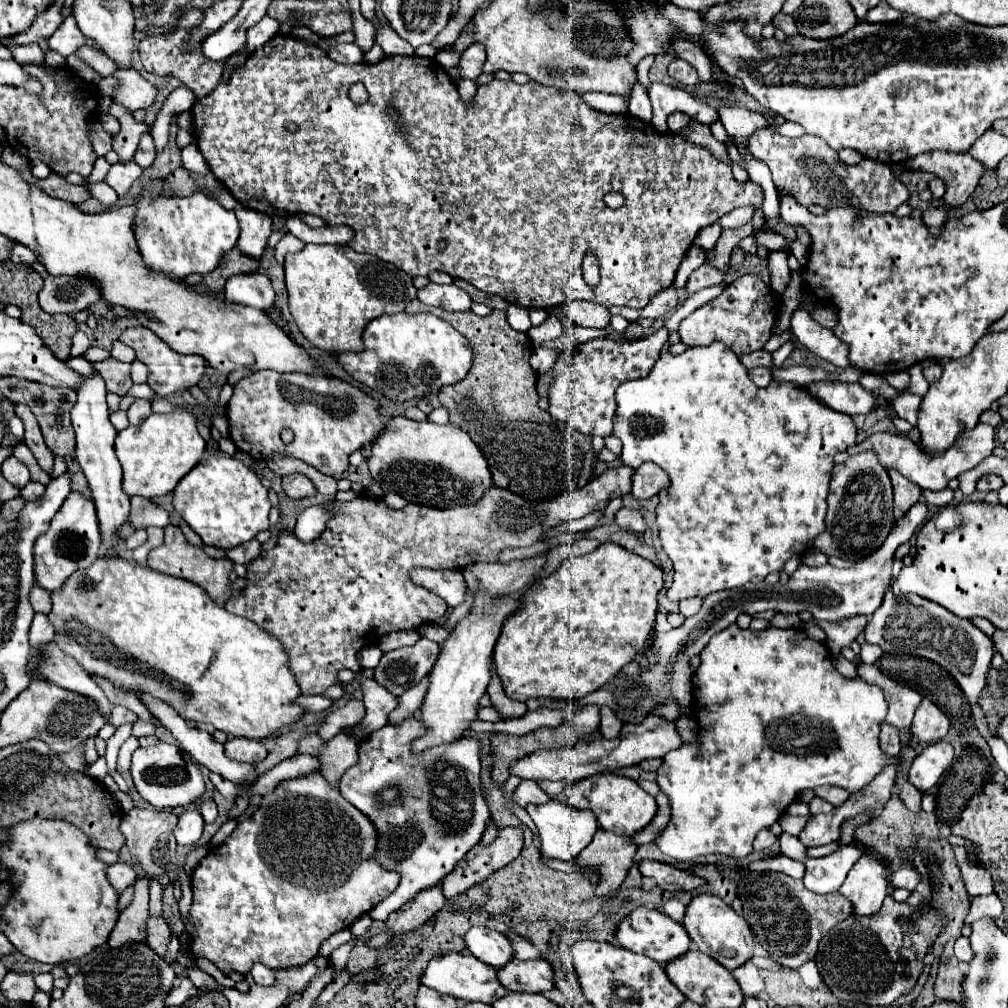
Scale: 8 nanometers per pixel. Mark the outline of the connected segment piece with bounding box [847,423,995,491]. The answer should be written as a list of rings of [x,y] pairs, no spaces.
[[[979,423],[975,429],[971,429],[969,433],[963,431],[959,435],[959,441],[949,447],[945,451],[945,455],[939,455],[939,457],[929,457],[921,445],[909,441],[907,437],[903,435],[895,435],[895,433],[875,433],[871,437],[867,437],[863,443],[857,443],[853,447],[847,449],[849,455],[855,455],[855,453],[861,453],[861,451],[875,451],[881,465],[885,469],[889,467],[895,467],[903,477],[907,477],[909,481],[917,483],[921,489],[929,489],[929,491],[941,491],[947,487],[947,483],[955,477],[959,477],[961,473],[977,467],[985,457],[991,455],[995,447],[995,429],[987,423]]]

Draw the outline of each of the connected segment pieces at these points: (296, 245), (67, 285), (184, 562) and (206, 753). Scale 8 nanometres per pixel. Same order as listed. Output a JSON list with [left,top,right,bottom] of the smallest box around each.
[[275,233,305,263],[39,275,101,313],[147,525,233,601],[137,693,257,783]]

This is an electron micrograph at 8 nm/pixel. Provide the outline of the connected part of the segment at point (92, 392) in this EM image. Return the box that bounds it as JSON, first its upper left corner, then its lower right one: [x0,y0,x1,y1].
[71,375,129,555]

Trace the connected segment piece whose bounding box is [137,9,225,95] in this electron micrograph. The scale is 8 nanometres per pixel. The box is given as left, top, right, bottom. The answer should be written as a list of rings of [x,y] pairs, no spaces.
[[[187,9],[187,11],[183,11],[183,15],[179,17],[177,25],[169,33],[145,37],[139,43],[137,49],[139,49],[141,63],[143,63],[143,67],[149,73],[153,73],[153,75],[173,75],[183,85],[191,87],[191,91],[195,91],[195,95],[209,95],[217,87],[217,83],[219,83],[219,79],[223,75],[225,61],[211,63],[211,59],[203,59],[201,45],[195,45],[195,47],[189,47],[187,49],[187,43],[191,39],[191,31],[195,27],[199,27],[201,21],[203,21],[203,11],[201,9]]]

